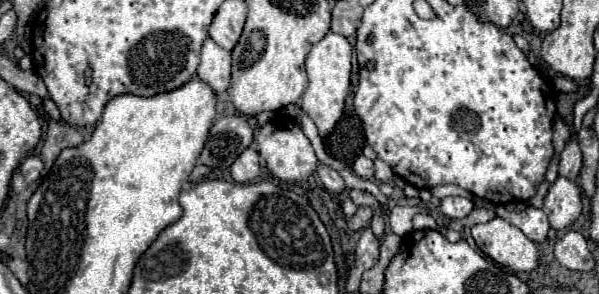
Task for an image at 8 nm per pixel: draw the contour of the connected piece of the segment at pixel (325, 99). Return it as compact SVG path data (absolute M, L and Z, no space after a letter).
M327 32L327 36L319 40L317 44L313 44L309 54L305 56L305 70L309 76L309 86L303 94L301 108L315 122L321 136L327 136L343 114L345 96L351 86L351 52L353 48L345 36Z

